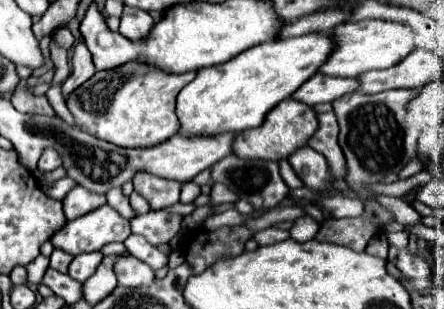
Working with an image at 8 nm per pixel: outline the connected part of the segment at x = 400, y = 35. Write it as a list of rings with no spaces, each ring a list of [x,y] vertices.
[[[360,20],[360,22],[344,22],[332,30],[336,40],[336,50],[330,54],[328,62],[320,68],[322,74],[328,76],[360,76],[368,70],[384,70],[396,66],[404,60],[414,48],[414,32],[410,26],[388,20]]]

